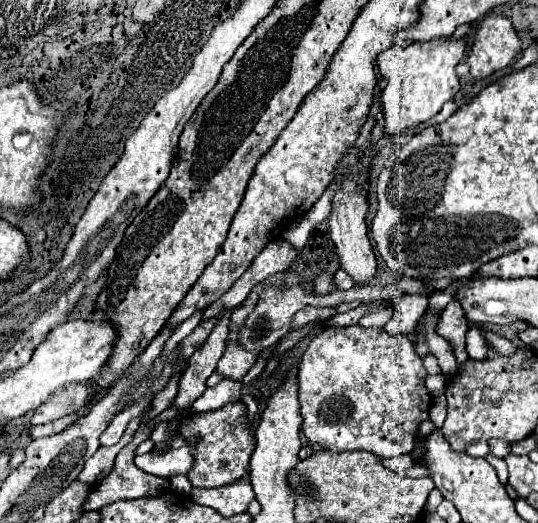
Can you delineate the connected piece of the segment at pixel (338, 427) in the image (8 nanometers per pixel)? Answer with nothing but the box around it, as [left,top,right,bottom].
[298,326,432,458]

